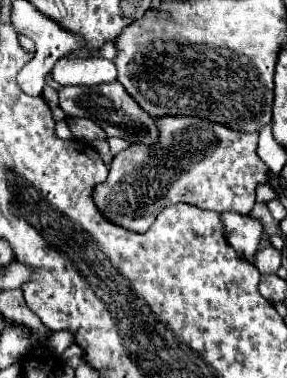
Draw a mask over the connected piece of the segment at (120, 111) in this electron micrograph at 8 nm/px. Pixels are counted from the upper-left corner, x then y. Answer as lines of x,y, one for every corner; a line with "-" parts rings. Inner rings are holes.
119,81
99,83
89,87
61,87
59,89
59,107
65,111
67,117
87,117
95,121
109,137
123,137
129,143
145,143
153,145
157,139
155,119
147,115
135,101
125,93
125,87

